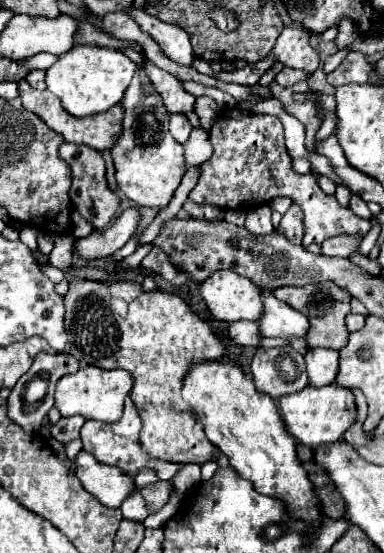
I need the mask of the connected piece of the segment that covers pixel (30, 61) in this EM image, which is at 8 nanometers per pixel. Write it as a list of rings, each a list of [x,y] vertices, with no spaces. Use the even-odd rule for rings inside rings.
[[[36,54],[34,58],[26,58],[26,60],[22,60],[22,62],[18,62],[18,64],[24,64],[24,66],[28,66],[28,68],[40,68],[40,70],[46,70],[48,66],[52,66],[52,62],[54,62],[56,58],[52,56],[52,54]]]

